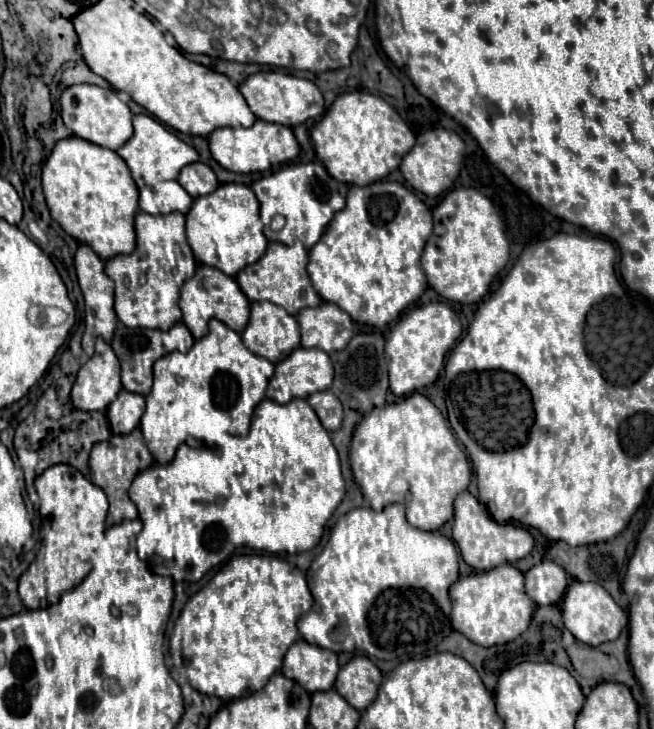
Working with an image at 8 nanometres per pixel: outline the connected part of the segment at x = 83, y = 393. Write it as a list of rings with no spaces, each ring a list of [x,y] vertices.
[[[102,338],[96,340],[96,352],[80,368],[74,388],[72,402],[80,410],[106,410],[114,396],[122,390],[120,364],[114,350]]]

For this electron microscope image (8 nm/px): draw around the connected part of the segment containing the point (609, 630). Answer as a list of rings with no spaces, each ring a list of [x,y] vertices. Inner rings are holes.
[[[574,580],[566,590],[566,596],[562,600],[562,618],[564,618],[564,626],[576,636],[576,640],[590,646],[616,640],[620,630],[628,624],[626,612],[612,600],[612,596],[600,584],[580,582],[580,580]]]

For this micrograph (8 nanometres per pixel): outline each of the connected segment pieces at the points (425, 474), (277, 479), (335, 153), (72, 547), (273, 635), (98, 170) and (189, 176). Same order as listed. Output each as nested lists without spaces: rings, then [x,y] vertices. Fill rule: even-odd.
[[[414,392],[398,402],[386,404],[382,408],[372,408],[356,426],[352,444],[350,444],[350,466],[354,480],[358,482],[364,498],[370,506],[380,512],[382,506],[400,502],[406,506],[406,518],[414,528],[420,530],[438,530],[454,514],[454,498],[464,492],[470,484],[472,470],[468,456],[456,442],[454,432],[446,424],[440,410],[420,392]]]
[[[262,400],[262,404],[258,404],[258,408],[254,410],[254,416],[252,416],[252,419],[250,418],[250,425],[251,420],[250,434],[248,434],[248,430],[242,436],[234,436],[234,434],[228,434],[228,432],[218,430],[218,428],[212,426],[212,430],[208,428],[200,436],[202,438],[202,446],[182,444],[178,448],[178,454],[174,456],[174,460],[170,464],[166,464],[166,466],[152,464],[150,468],[146,468],[146,472],[140,472],[134,478],[134,482],[130,486],[130,498],[136,504],[140,520],[142,520],[142,526],[144,526],[142,532],[136,536],[136,552],[138,552],[138,556],[142,560],[152,556],[152,554],[162,558],[162,562],[152,568],[156,574],[170,576],[176,582],[180,582],[180,580],[184,580],[184,582],[198,582],[210,568],[226,562],[240,546],[248,546],[248,548],[254,548],[254,550],[266,550],[266,552],[290,552],[290,554],[294,554],[294,552],[310,550],[310,548],[314,548],[318,544],[326,520],[332,516],[332,512],[336,510],[336,506],[342,502],[342,498],[346,494],[346,484],[344,484],[344,478],[342,478],[342,472],[340,472],[338,452],[336,452],[336,448],[334,448],[334,444],[330,440],[330,434],[322,428],[316,412],[310,408],[310,404],[306,400],[290,400],[290,404],[278,404],[274,400]]]
[[[346,92],[326,110],[312,128],[312,142],[318,160],[336,180],[366,186],[386,178],[402,162],[402,156],[414,146],[416,136],[398,116],[398,112],[380,96],[368,92]]]
[[[56,464],[36,478],[36,492],[40,496],[42,516],[42,546],[36,560],[20,576],[18,594],[24,610],[46,610],[56,604],[62,592],[78,586],[90,572],[90,556],[98,538],[104,534],[104,522],[108,514],[108,500],[102,488],[94,486],[76,468],[68,464]]]
[[[236,554],[216,576],[196,592],[184,606],[170,636],[170,656],[174,668],[184,672],[190,686],[202,694],[218,698],[242,698],[248,692],[264,688],[266,680],[282,666],[284,654],[298,640],[296,620],[304,614],[302,606],[312,606],[312,594],[306,576],[298,576],[298,568],[280,556],[270,554]]]
[[[78,136],[58,140],[42,168],[42,188],[52,218],[78,242],[94,248],[102,260],[134,250],[138,188],[130,176],[130,168],[126,168],[126,162],[114,150]]]
[[[194,162],[194,164],[188,164],[186,168],[182,168],[182,172],[178,176],[178,182],[182,184],[182,188],[192,198],[198,198],[202,194],[210,194],[220,184],[216,174],[212,172],[212,168],[204,162]]]

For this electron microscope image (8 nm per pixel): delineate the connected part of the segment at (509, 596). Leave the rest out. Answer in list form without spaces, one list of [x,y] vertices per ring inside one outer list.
[[[502,564],[488,572],[472,572],[458,578],[450,586],[450,600],[454,630],[486,648],[506,644],[520,636],[528,628],[534,612],[534,602],[524,592],[524,574],[512,564]]]

